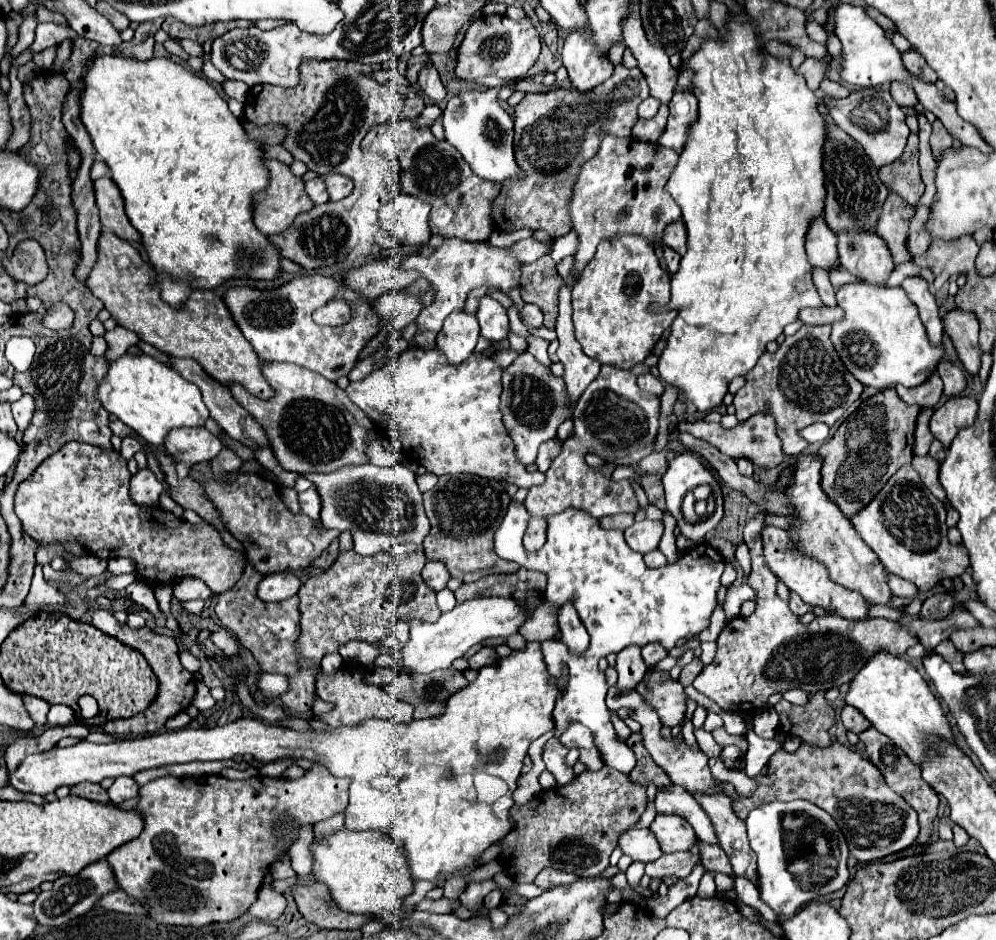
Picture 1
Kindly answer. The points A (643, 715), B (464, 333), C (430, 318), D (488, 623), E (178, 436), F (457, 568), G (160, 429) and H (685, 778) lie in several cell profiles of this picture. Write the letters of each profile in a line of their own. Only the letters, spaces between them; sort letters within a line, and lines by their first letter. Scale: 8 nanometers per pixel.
A H
B
C
D
E
F
G

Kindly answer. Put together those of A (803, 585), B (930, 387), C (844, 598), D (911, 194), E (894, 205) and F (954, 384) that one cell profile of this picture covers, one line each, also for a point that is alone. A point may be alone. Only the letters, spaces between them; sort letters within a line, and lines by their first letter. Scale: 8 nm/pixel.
A C
B
D
E
F

